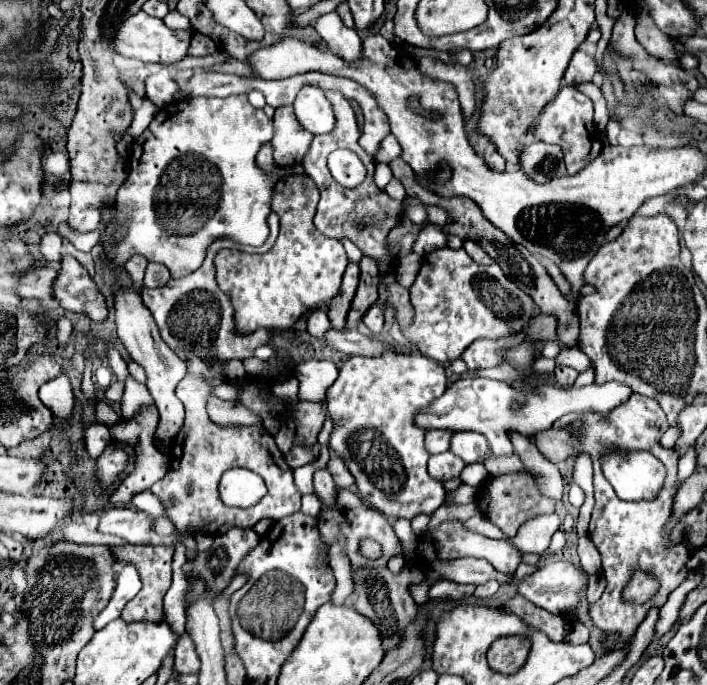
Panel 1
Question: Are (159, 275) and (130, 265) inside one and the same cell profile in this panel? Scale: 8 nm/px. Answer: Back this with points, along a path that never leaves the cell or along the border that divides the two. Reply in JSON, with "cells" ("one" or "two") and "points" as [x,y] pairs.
{"cells":"two","points":[[142,287],[142,281],[144,278],[144,273],[148,262]]}

